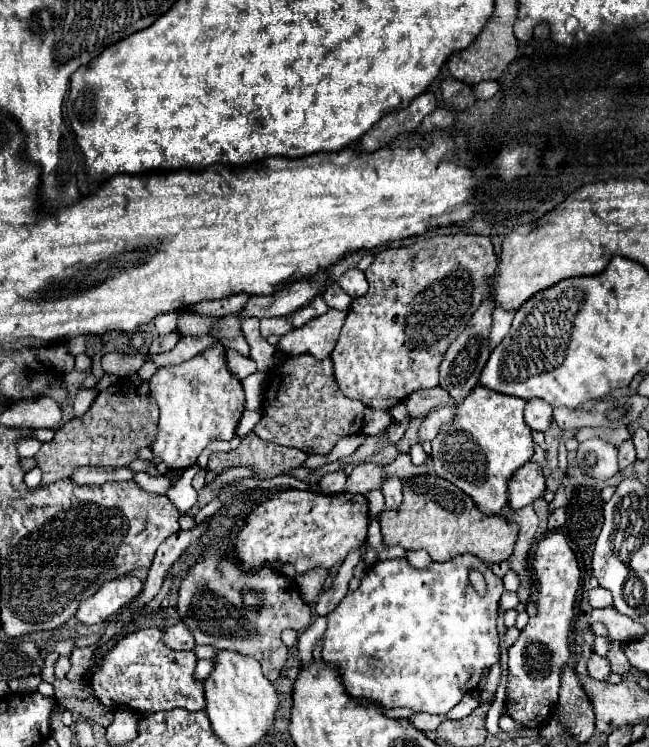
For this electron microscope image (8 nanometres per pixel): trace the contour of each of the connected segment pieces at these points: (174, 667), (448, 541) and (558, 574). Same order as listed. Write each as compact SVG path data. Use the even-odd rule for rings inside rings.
M140 628L132 634L126 634L116 640L116 644L102 658L102 666L92 676L94 698L106 706L108 710L116 710L122 706L130 706L132 712L148 714L148 712L164 712L174 708L186 708L190 712L204 710L204 680L194 678L196 670L196 654L170 650L162 642L164 630Z
M422 474L402 480L404 500L396 510L378 516L384 546L402 546L406 550L426 550L434 562L448 562L458 554L474 554L488 566L508 560L514 550L518 526L502 516L484 516L474 500L460 488L436 474Z
M550 530L536 546L532 556L532 578L536 580L536 616L520 630L518 640L508 650L508 698L516 704L518 722L538 728L544 724L558 702L560 676L572 658L574 622L576 622L576 594L580 590L578 560L568 546L562 532Z

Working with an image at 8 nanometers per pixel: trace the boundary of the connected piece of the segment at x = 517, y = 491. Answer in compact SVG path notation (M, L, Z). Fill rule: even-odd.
M536 462L524 464L510 480L510 492L508 492L510 508L518 510L536 502L538 498L544 496L544 490L546 490L546 480L542 468Z

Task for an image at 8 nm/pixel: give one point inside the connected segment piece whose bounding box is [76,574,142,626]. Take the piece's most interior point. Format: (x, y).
(115, 594)

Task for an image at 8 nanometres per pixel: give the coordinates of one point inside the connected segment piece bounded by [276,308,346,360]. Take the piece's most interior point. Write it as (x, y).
(318, 337)

